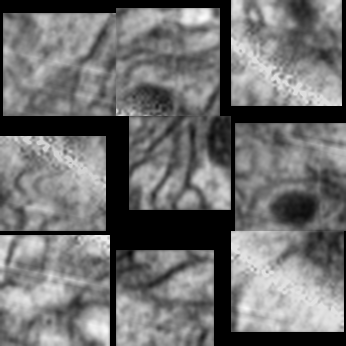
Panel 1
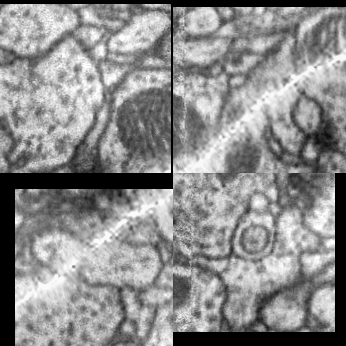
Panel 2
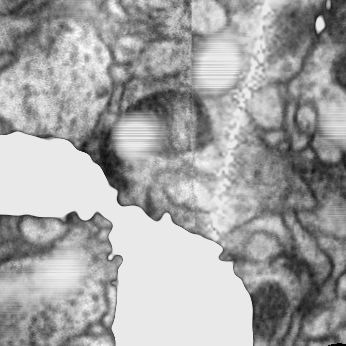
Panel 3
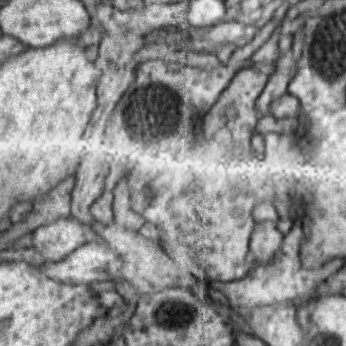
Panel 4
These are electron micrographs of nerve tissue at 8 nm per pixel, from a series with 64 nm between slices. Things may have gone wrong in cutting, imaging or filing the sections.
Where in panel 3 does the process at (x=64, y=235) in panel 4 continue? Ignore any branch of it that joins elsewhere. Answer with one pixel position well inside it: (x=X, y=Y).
(x=39, y=226)

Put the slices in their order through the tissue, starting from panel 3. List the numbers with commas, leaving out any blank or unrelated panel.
3, 2, 1, 4

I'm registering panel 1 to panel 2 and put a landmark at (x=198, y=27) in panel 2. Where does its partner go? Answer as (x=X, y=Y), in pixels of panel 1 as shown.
(x=190, y=18)

